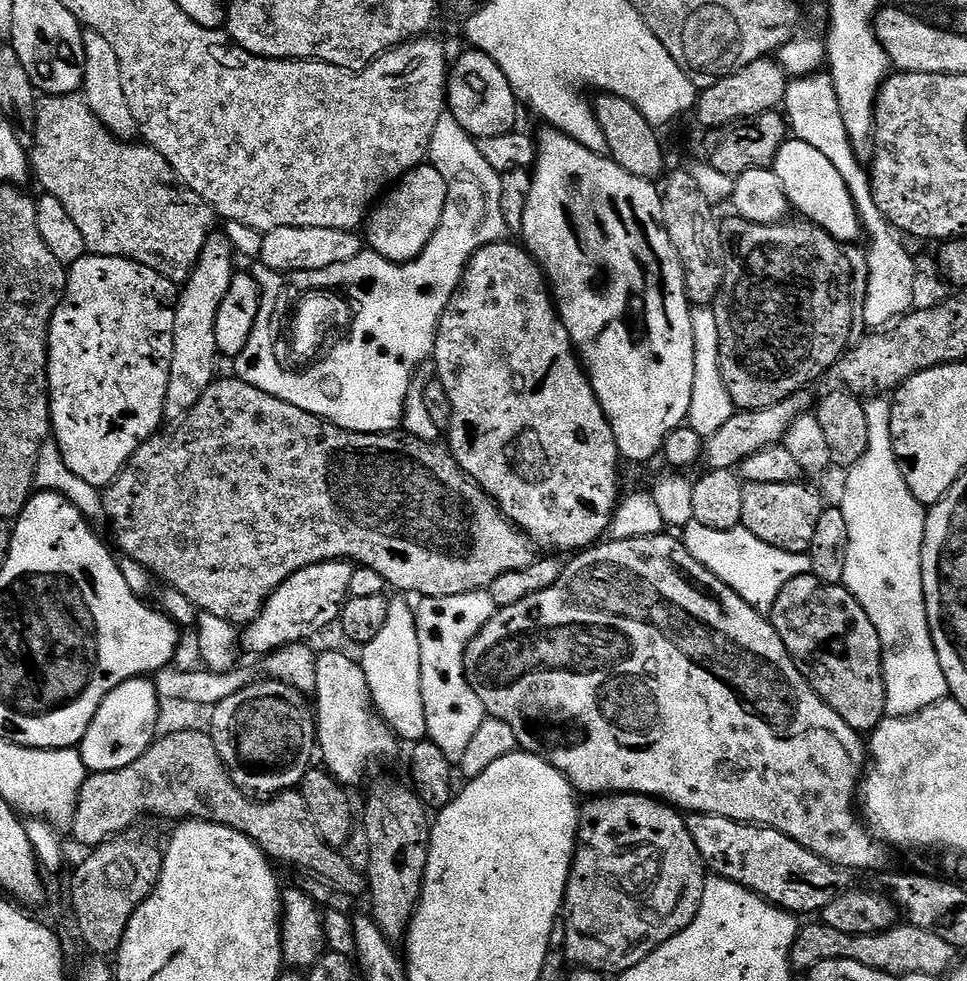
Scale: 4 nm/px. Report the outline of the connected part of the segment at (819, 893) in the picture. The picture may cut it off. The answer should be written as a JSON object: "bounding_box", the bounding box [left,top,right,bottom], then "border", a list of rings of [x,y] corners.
{"bounding_box":[687,812,857,914],"border":[[[705,812],[691,813],[687,822],[690,838],[694,838],[694,846],[698,846],[698,854],[702,854],[709,873],[741,884],[786,912],[818,914],[857,883],[855,871],[835,868],[773,828],[734,822]]]}

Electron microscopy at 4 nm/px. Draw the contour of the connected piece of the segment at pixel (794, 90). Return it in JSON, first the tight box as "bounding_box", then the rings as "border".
{"bounding_box":[782,74,914,330],"border":[[[827,74],[797,76],[789,79],[788,89],[782,105],[783,115],[791,135],[802,142],[810,142],[814,150],[822,150],[827,160],[842,174],[842,182],[850,190],[850,198],[856,207],[856,215],[860,217],[863,227],[872,235],[872,245],[866,251],[869,264],[869,285],[866,286],[865,322],[872,330],[880,330],[899,320],[901,316],[913,311],[911,280],[914,273],[912,256],[904,249],[905,241],[894,231],[887,218],[878,210],[872,193],[872,178],[867,167],[860,165],[856,157],[857,147],[848,137],[842,112],[838,106],[836,91],[832,86],[832,78]]]}

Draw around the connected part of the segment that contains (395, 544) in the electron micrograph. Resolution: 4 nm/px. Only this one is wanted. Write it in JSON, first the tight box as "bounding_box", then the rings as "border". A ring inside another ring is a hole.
{"bounding_box":[103,378,534,626],"border":[[[235,378],[229,380],[213,379],[212,384],[198,398],[194,410],[175,425],[176,436],[157,434],[147,440],[130,459],[128,465],[116,475],[114,483],[103,489],[104,520],[116,539],[115,547],[124,551],[127,559],[138,562],[147,568],[153,577],[161,576],[167,587],[178,590],[200,612],[215,614],[226,618],[226,622],[237,626],[247,626],[256,620],[262,606],[286,578],[306,566],[314,566],[323,560],[347,560],[360,566],[370,565],[374,570],[385,573],[392,580],[420,580],[421,597],[462,595],[488,590],[496,578],[511,571],[529,567],[534,561],[534,545],[511,520],[500,513],[500,508],[472,481],[458,466],[458,462],[443,443],[420,441],[405,435],[403,431],[394,432],[348,432],[332,424],[323,416],[310,414],[305,408],[294,406],[291,399],[271,396],[250,382]]]}

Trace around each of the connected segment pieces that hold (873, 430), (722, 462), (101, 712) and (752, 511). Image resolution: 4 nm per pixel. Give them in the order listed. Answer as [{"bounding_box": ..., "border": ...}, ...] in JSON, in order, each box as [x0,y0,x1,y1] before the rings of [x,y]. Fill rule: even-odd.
[{"bounding_box":[838,398,949,716],"border":[[[880,398],[869,399],[864,405],[868,431],[866,454],[862,454],[862,458],[854,467],[847,469],[844,497],[838,500],[838,506],[846,518],[848,535],[843,585],[850,594],[854,594],[862,610],[866,610],[882,642],[886,690],[885,713],[888,716],[912,716],[945,699],[949,695],[949,690],[946,674],[942,674],[942,662],[938,662],[938,650],[934,646],[934,638],[930,634],[926,598],[922,586],[922,546],[928,521],[926,508],[918,502],[918,498],[914,498],[914,494],[910,494],[910,486],[906,486],[906,478],[902,478],[902,470],[894,454],[894,442],[890,434],[892,400],[876,399]]]},{"bounding_box":[703,390,814,470],"border":[[[808,390],[795,392],[793,396],[774,406],[737,410],[730,418],[730,422],[725,422],[719,430],[714,430],[714,434],[704,440],[703,463],[708,463],[707,467],[711,470],[732,470],[739,466],[747,456],[758,454],[760,450],[772,444],[781,443],[786,430],[790,430],[793,422],[799,416],[813,411],[814,396],[812,400],[810,393],[811,391]]]},{"bounding_box":[78,679,162,773],"border":[[[151,679],[127,680],[115,688],[98,706],[98,714],[94,714],[94,722],[90,722],[90,730],[86,730],[84,741],[78,746],[89,773],[122,770],[122,766],[130,766],[130,762],[138,759],[157,739],[160,707],[162,701]]]},{"bounding_box":[740,482,825,553],"border":[[[804,482],[745,484],[740,522],[743,528],[750,530],[750,534],[762,538],[762,542],[770,546],[778,546],[778,550],[807,553],[808,547],[814,542],[814,530],[825,507],[825,501],[820,501],[819,494],[807,488]]]}]

